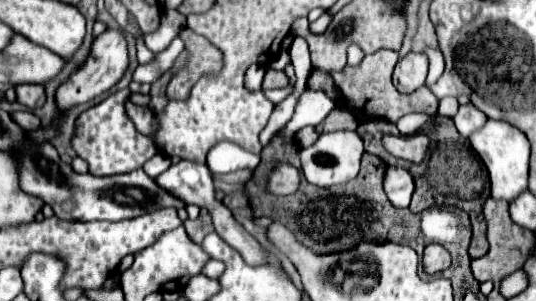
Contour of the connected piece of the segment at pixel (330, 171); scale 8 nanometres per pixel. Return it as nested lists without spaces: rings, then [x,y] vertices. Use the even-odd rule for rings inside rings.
[[[334,131],[334,133],[322,133],[320,141],[314,143],[312,147],[298,149],[298,157],[308,183],[318,187],[332,187],[348,183],[358,175],[364,152],[363,141],[356,131]]]

